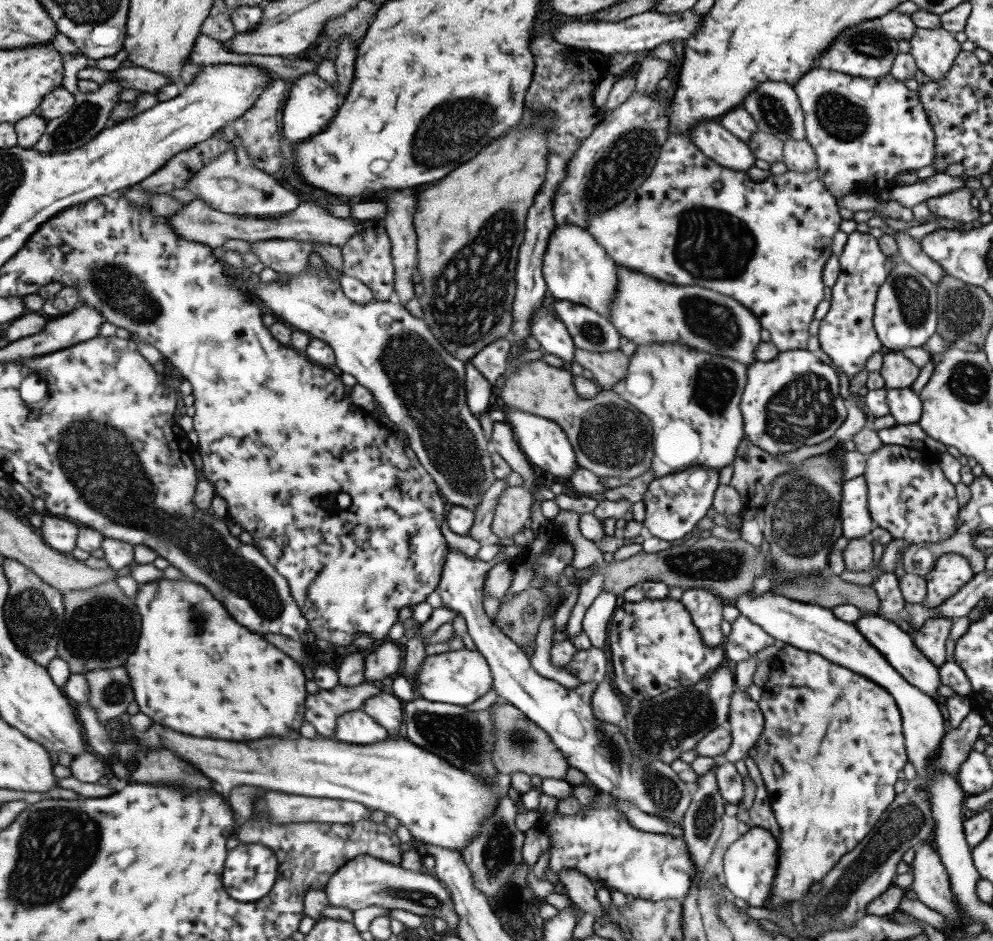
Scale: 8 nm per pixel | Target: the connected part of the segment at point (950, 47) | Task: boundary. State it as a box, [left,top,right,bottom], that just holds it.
[909,28,963,80]

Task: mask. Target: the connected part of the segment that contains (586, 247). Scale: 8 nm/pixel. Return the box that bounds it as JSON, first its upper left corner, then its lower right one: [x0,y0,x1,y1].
[543,224,617,320]

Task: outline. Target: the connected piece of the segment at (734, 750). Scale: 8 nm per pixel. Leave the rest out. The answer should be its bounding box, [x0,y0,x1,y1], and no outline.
[725,690,765,764]

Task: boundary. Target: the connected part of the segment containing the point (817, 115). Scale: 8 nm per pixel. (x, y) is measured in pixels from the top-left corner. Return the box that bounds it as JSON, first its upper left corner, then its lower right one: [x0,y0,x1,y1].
[793,68,935,196]

